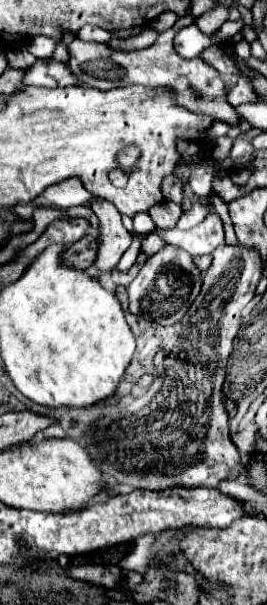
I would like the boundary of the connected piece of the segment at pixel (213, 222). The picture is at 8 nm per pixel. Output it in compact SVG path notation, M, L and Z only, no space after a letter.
M218 215L206 217L192 231L168 229L168 231L164 231L164 239L166 239L166 243L172 243L193 256L212 254L218 245L224 243L222 219Z

